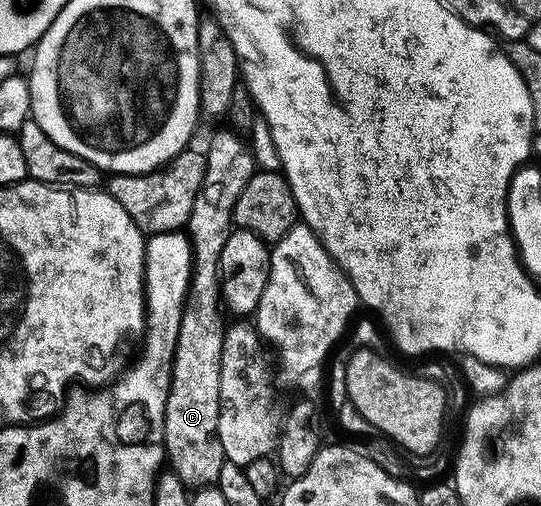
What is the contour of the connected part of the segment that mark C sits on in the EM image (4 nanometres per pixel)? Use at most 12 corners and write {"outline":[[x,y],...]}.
{"outline":[[229,128],[205,147],[164,416],[168,466],[213,487],[226,335],[218,261],[256,173]]}

